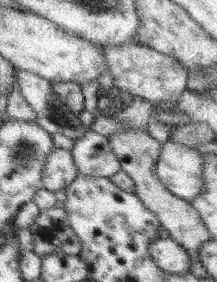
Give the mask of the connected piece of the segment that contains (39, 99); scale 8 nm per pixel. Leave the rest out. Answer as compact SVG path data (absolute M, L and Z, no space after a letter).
M16 70L16 84L25 102L35 112L36 124L47 133L61 133L69 138L83 137L85 128L78 118L56 99L52 92L52 82L31 72Z

